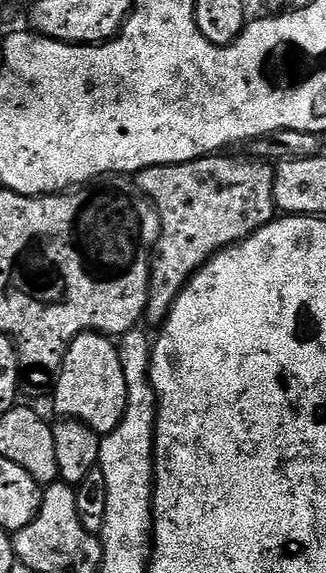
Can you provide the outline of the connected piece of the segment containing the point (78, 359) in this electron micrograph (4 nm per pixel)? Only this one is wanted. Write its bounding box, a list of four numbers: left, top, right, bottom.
[52,331,126,437]

